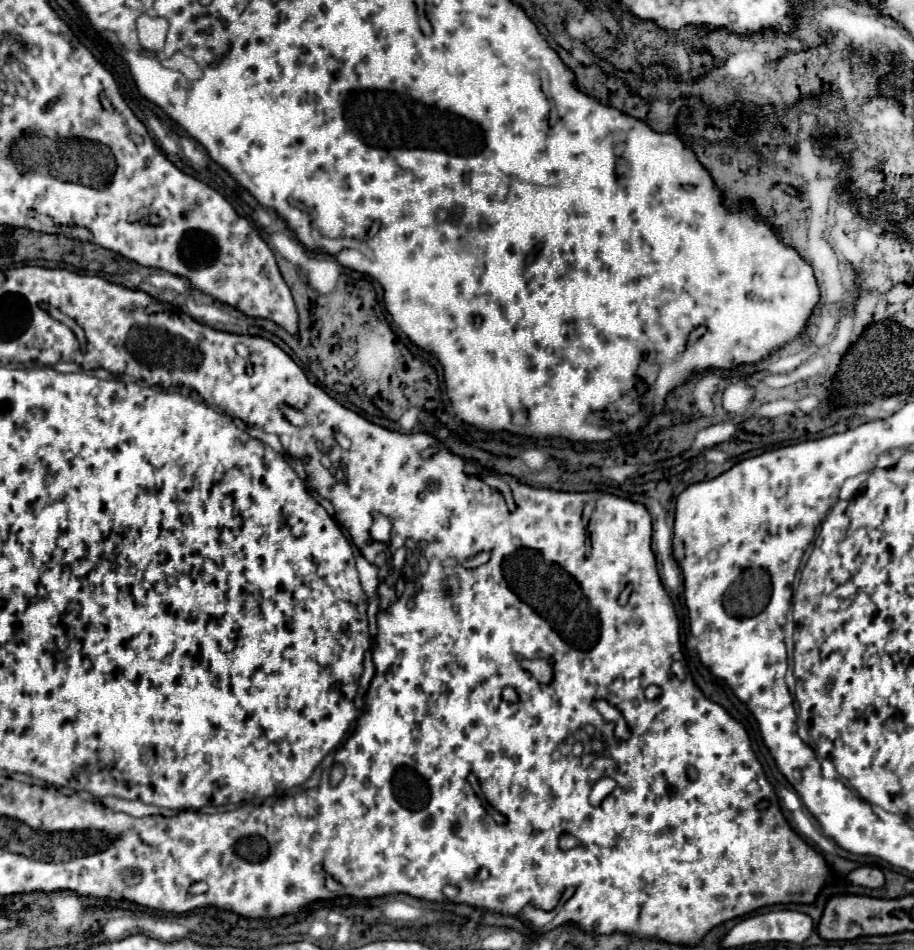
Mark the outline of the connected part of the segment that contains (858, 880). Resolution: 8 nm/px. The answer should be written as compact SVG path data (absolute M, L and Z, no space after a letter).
M858 867L856 871L852 871L846 877L846 881L854 883L854 885L876 889L876 887L884 885L884 873L878 867Z

